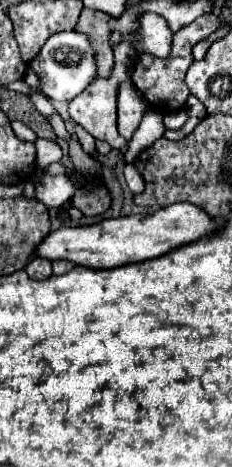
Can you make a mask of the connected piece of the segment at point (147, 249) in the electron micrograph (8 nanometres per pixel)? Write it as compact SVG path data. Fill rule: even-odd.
M173 204L167 208L161 208L153 214L137 214L137 216L125 216L125 218L109 218L91 226L63 226L59 230L49 232L37 246L35 256L47 258L47 260L69 260L77 266L85 266L91 270L111 270L133 262L143 262L151 258L159 258L167 254L169 250L175 250L183 244L195 242L205 234L211 234L215 230L215 222L205 216L205 212L199 212L199 208L193 208L193 204Z

